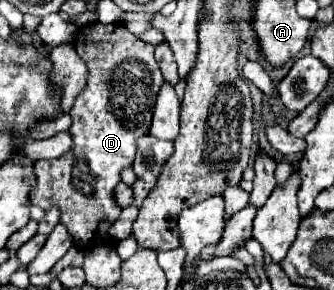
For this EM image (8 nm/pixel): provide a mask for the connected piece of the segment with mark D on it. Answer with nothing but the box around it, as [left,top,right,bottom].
[31,23,163,251]

